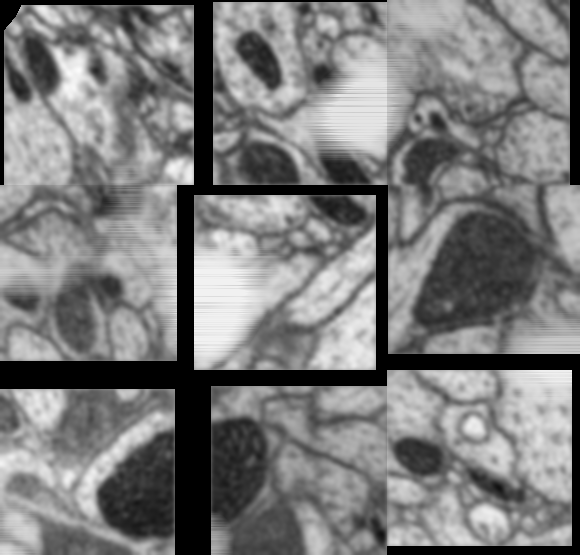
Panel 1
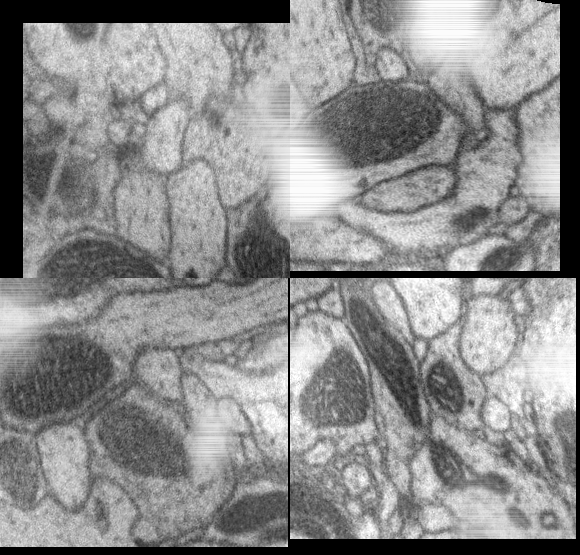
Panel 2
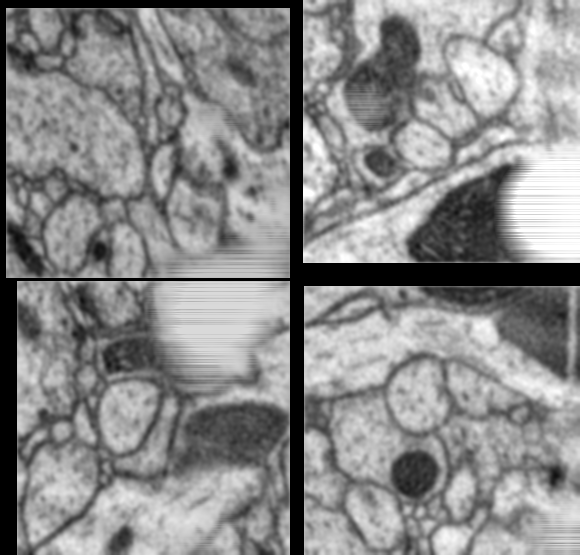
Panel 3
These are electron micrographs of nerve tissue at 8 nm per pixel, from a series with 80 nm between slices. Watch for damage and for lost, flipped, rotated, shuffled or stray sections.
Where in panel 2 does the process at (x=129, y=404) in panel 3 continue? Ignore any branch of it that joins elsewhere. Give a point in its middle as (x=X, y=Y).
(x=403, y=193)

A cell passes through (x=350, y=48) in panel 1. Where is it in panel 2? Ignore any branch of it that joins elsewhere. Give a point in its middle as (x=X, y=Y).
(x=488, y=335)

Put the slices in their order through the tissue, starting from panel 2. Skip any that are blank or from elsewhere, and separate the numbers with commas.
2, 1, 3

